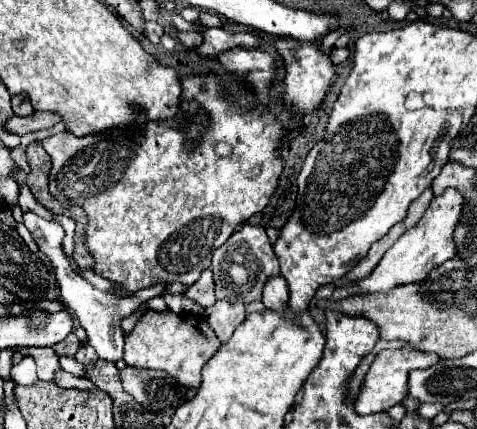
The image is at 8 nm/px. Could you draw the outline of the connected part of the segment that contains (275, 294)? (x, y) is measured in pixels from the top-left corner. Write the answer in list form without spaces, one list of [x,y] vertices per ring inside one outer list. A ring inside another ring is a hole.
[[[277,276],[277,278],[267,280],[267,284],[263,288],[263,296],[261,296],[261,302],[265,304],[265,308],[283,312],[287,300],[289,300],[289,288],[287,288],[285,278]]]

